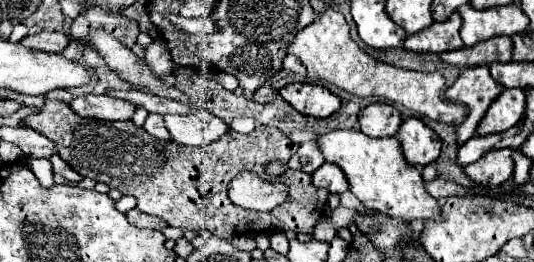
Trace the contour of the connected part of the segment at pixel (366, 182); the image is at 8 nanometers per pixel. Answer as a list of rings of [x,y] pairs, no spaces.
[[[331,130],[317,138],[317,146],[325,162],[337,164],[349,178],[349,190],[363,202],[365,208],[385,212],[403,220],[441,220],[441,208],[433,196],[425,190],[421,172],[405,162],[401,144],[391,138],[369,138],[357,130]]]

